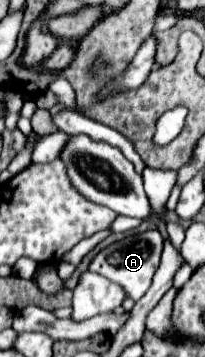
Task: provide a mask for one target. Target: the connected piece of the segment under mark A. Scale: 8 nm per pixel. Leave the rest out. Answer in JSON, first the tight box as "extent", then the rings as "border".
{"extent":[90,229,164,299],"border":[[[158,229],[144,231],[144,233],[138,233],[138,235],[130,235],[122,241],[112,243],[104,251],[100,251],[94,257],[94,261],[90,263],[90,271],[94,271],[94,273],[118,283],[120,287],[124,287],[130,299],[140,299],[140,297],[144,297],[148,287],[152,285],[152,277],[158,269],[160,255],[162,255],[162,241],[164,239],[162,239]]]}

